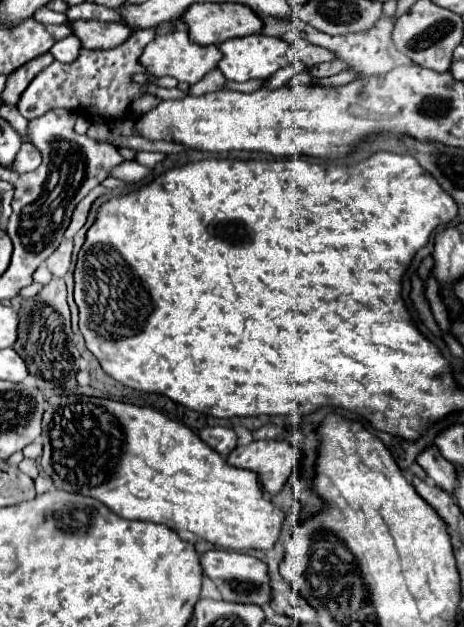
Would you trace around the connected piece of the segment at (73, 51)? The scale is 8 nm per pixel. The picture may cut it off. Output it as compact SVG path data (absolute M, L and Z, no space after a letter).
M70 35L70 37L54 43L54 47L50 49L50 53L52 53L54 59L60 61L60 63L72 63L72 61L78 57L80 49L82 49L82 45L80 45L78 37L76 37L76 35Z

